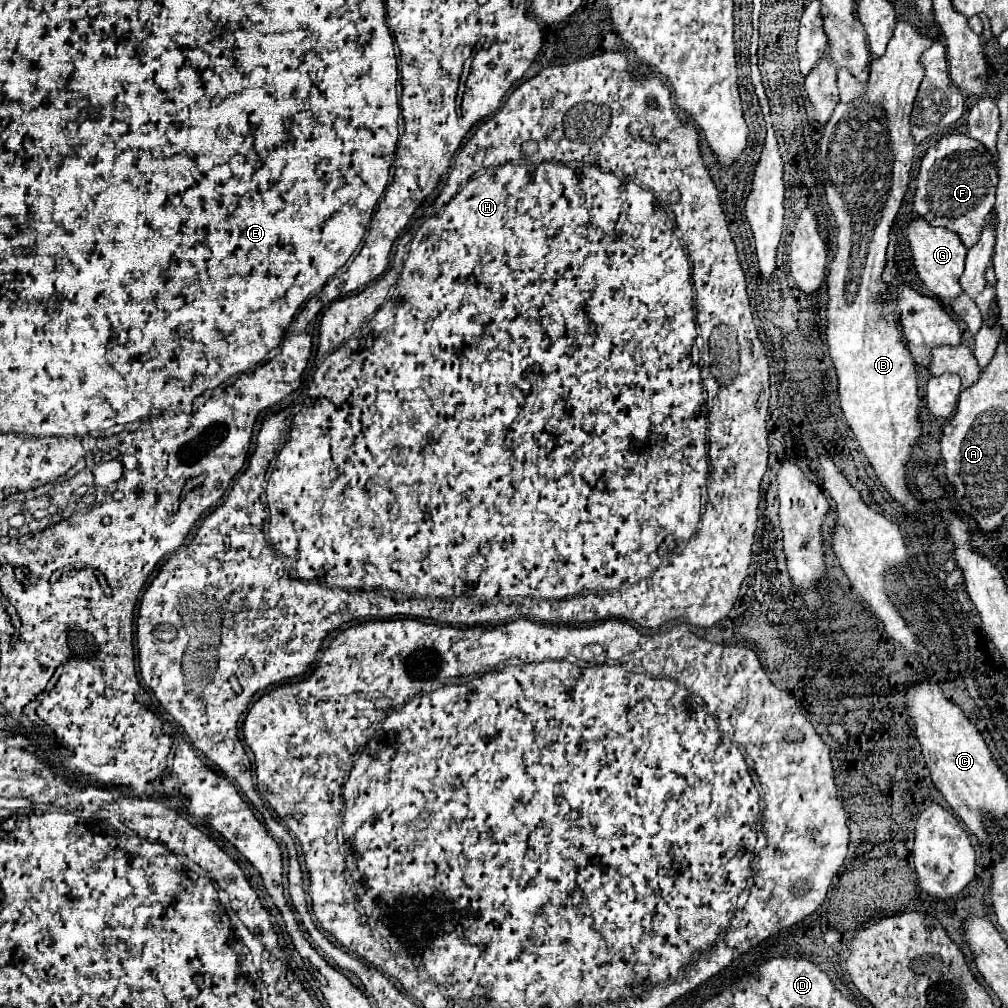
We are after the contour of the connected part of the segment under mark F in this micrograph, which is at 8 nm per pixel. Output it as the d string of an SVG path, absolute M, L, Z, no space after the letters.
M945 135L929 147L921 161L917 189L915 189L915 211L933 227L945 227L959 235L961 243L971 249L981 235L981 225L995 205L997 169L995 159L987 155L985 147L967 135Z

